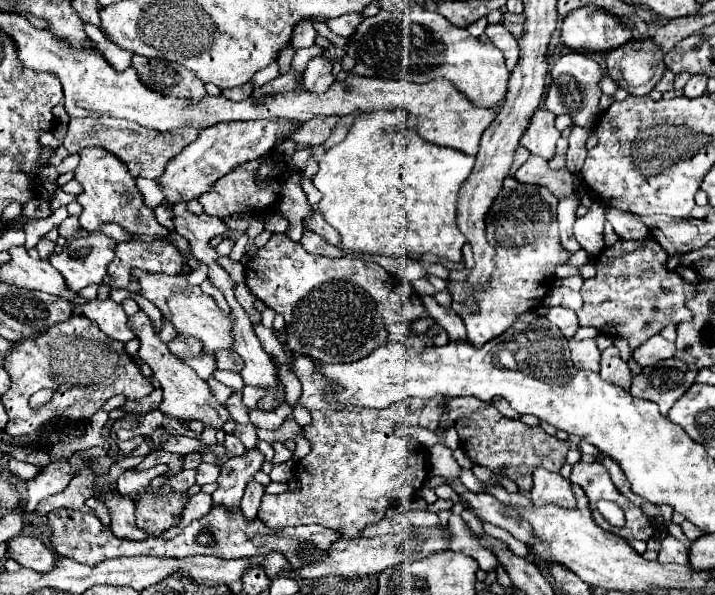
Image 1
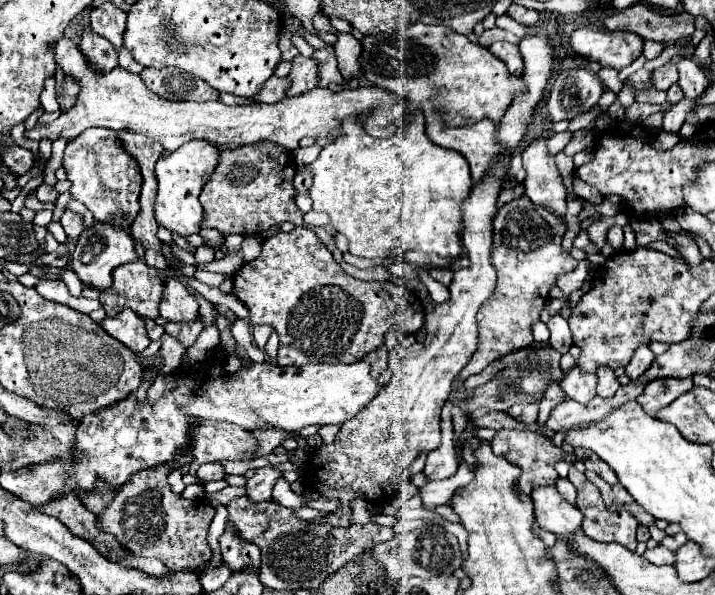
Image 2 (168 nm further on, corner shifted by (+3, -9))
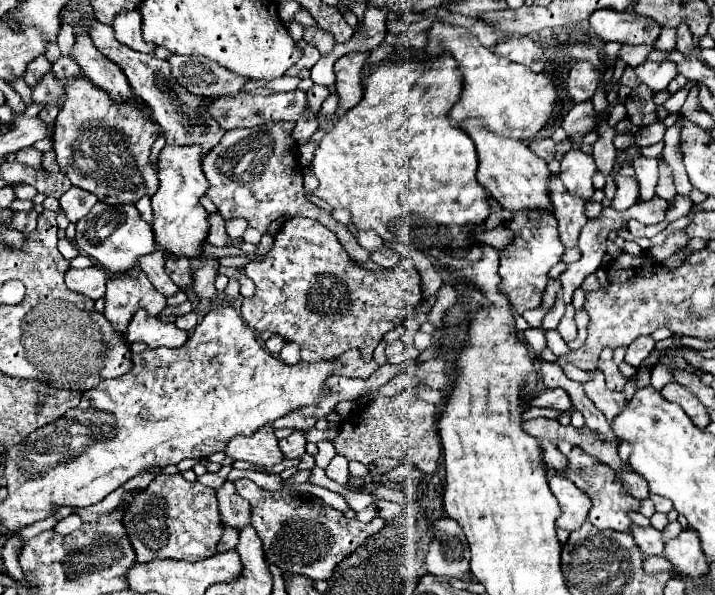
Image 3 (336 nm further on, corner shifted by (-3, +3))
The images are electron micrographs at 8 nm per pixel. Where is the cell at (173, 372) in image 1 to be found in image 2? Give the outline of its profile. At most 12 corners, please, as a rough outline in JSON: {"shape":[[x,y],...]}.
{"shape":[[200,424],[192,466],[250,462],[256,438],[234,424]]}

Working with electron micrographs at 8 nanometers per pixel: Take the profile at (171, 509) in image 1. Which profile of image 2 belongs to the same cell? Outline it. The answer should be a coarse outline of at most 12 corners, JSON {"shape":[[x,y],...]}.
{"shape":[[160,466],[132,476],[96,518],[134,556],[174,572],[212,558],[208,498]]}

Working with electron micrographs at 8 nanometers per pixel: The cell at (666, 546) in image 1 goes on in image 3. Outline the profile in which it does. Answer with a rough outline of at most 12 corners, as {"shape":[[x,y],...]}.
{"shape":[[632,526],[644,554],[662,554],[666,542],[652,526]]}

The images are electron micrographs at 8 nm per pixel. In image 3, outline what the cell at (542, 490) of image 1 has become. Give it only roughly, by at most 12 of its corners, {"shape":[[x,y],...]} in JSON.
{"shape":[[566,476],[548,482],[562,510],[556,526],[568,532],[588,520],[590,498]]}

